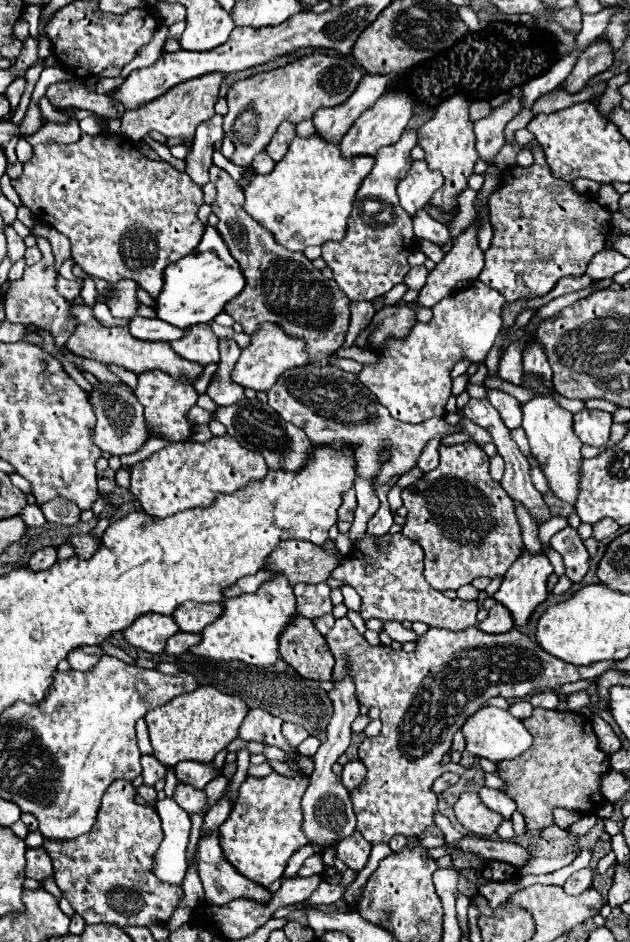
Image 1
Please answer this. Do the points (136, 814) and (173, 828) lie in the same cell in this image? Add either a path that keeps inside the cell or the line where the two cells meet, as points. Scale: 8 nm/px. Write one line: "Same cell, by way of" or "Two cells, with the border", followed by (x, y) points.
Two cells, with the border (155, 807), (159, 815), (159, 820), (161, 820), (164, 838), (155, 856), (154, 873), (162, 881), (167, 881), (172, 885), (182, 886)

